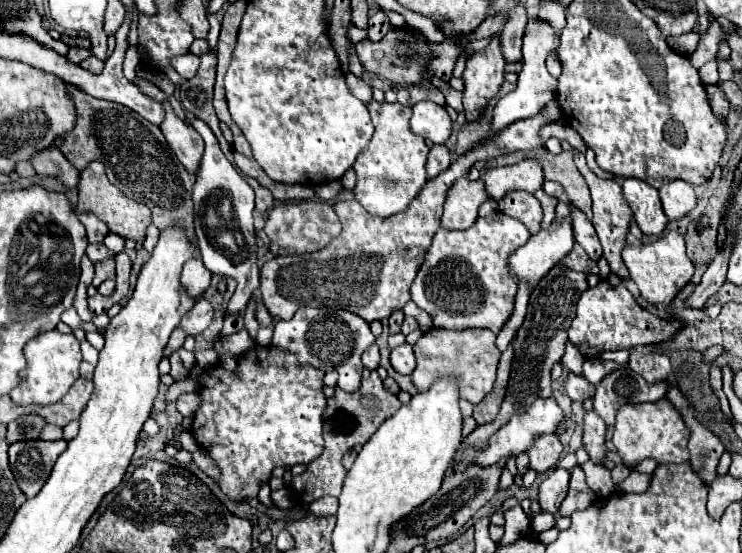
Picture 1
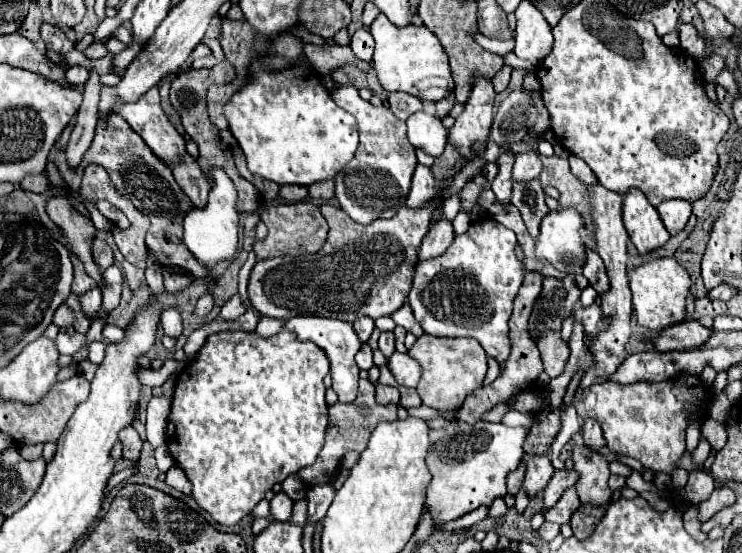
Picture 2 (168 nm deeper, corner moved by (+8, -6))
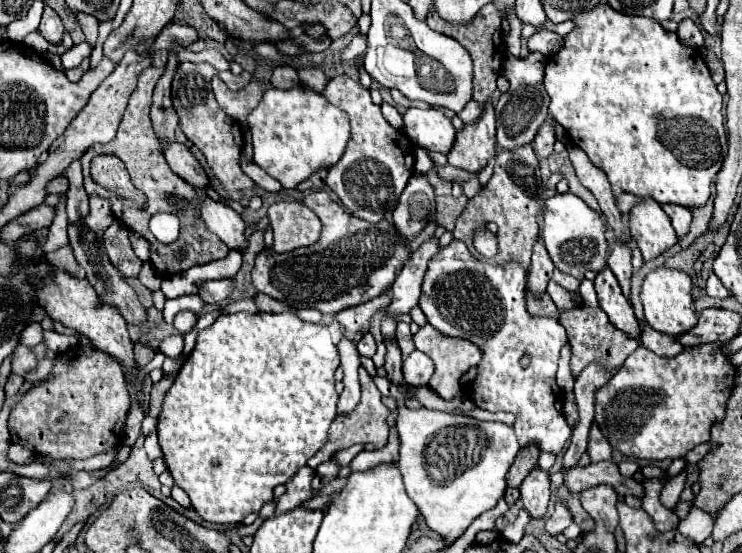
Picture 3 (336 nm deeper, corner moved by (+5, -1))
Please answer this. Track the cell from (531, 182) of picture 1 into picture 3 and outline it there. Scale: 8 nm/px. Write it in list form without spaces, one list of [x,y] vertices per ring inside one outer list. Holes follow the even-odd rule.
[[[549,117],[533,141],[535,155],[539,159],[547,159],[553,153],[553,145],[555,145],[555,121]]]

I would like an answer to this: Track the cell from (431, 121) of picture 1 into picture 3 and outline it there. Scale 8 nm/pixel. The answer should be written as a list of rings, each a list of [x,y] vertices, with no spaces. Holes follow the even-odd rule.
[[[407,109],[403,115],[405,133],[417,143],[431,151],[439,151],[447,155],[455,143],[455,127],[443,115],[443,111],[429,109]]]

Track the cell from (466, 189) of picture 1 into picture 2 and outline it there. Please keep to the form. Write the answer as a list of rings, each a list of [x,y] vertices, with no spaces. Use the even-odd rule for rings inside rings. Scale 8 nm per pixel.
[[[442,216],[440,220],[432,222],[428,234],[424,236],[422,240],[422,246],[418,250],[418,258],[424,260],[424,258],[434,258],[434,256],[440,256],[446,252],[446,248],[452,244],[454,240],[454,228],[452,228],[452,222]]]

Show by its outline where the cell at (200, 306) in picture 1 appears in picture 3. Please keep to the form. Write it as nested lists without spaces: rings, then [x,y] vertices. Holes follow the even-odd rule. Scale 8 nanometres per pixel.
[[[215,279],[215,281],[205,281],[199,285],[199,297],[207,305],[219,305],[223,303],[235,289],[233,279]]]

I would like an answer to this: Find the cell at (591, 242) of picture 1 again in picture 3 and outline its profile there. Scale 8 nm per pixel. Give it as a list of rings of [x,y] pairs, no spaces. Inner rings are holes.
[[[603,269],[597,279],[595,279],[595,291],[599,299],[599,307],[607,313],[609,323],[613,323],[615,329],[625,331],[631,339],[641,337],[641,327],[639,321],[633,313],[633,307],[629,299],[621,293],[621,287],[611,273],[611,269]]]

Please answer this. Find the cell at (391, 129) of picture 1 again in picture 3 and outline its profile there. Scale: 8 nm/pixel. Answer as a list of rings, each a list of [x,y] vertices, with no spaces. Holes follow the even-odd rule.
[[[345,75],[333,77],[321,93],[329,103],[347,113],[351,123],[351,139],[345,147],[345,155],[339,163],[329,167],[325,183],[337,193],[341,203],[359,219],[377,223],[381,219],[391,219],[395,203],[403,193],[409,177],[413,175],[415,149],[407,135],[393,129],[381,115],[381,107],[371,101],[369,89],[359,81]]]

